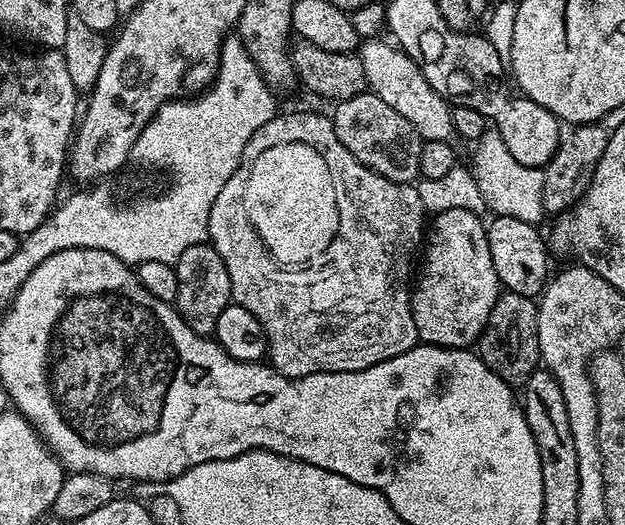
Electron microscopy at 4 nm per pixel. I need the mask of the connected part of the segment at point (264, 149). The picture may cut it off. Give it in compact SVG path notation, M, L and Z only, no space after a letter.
M280 112L269 122L262 124L262 128L258 128L258 132L250 136L242 152L240 167L234 172L234 176L230 176L230 180L226 180L226 184L222 184L222 192L218 192L218 200L214 200L214 208L210 208L208 221L208 242L217 250L230 274L232 302L246 308L246 312L254 312L258 324L262 324L264 335L268 338L267 361L272 369L287 378L370 368L382 360L390 360L417 345L410 283L414 278L412 261L415 258L417 261L418 251L425 238L426 211L417 187L406 182L386 180L386 176L362 164L340 143L332 127L332 119L327 113L284 114Z

